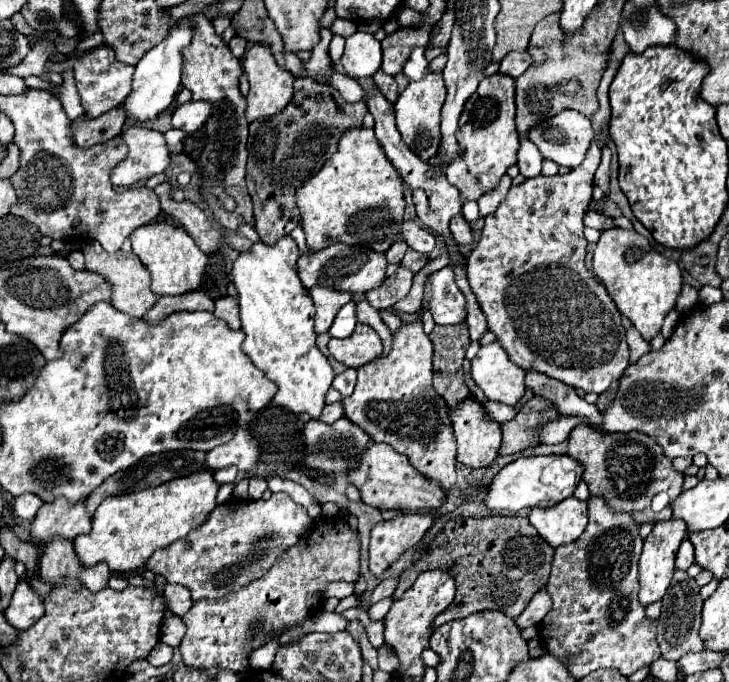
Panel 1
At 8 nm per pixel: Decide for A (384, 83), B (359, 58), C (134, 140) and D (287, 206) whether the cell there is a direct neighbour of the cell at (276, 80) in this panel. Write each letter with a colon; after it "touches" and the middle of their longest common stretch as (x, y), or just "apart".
A: apart
B: apart
C: apart
D: touches (280, 111)

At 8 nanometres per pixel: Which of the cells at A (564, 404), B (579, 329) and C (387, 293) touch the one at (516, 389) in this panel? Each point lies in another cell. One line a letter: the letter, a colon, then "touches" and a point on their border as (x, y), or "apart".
A: touches (524, 380)
B: touches (510, 358)
C: apart

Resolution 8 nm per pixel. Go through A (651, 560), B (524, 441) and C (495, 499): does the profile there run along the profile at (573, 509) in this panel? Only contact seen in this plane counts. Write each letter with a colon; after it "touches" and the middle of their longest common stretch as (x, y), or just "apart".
A: apart
B: apart
C: touches (552, 505)

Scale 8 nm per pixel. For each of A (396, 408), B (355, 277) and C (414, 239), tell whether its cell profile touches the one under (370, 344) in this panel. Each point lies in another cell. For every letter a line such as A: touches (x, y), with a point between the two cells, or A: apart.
A: touches (367, 362)
B: apart
C: apart

